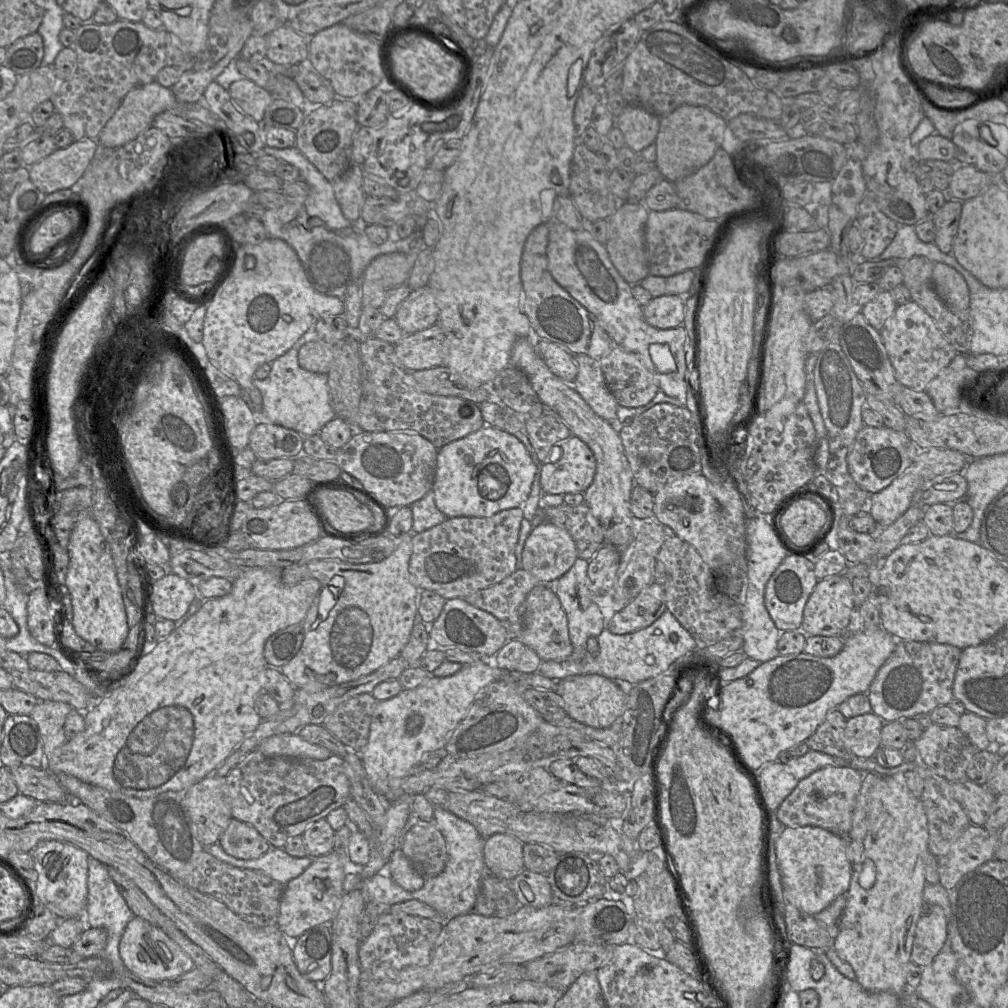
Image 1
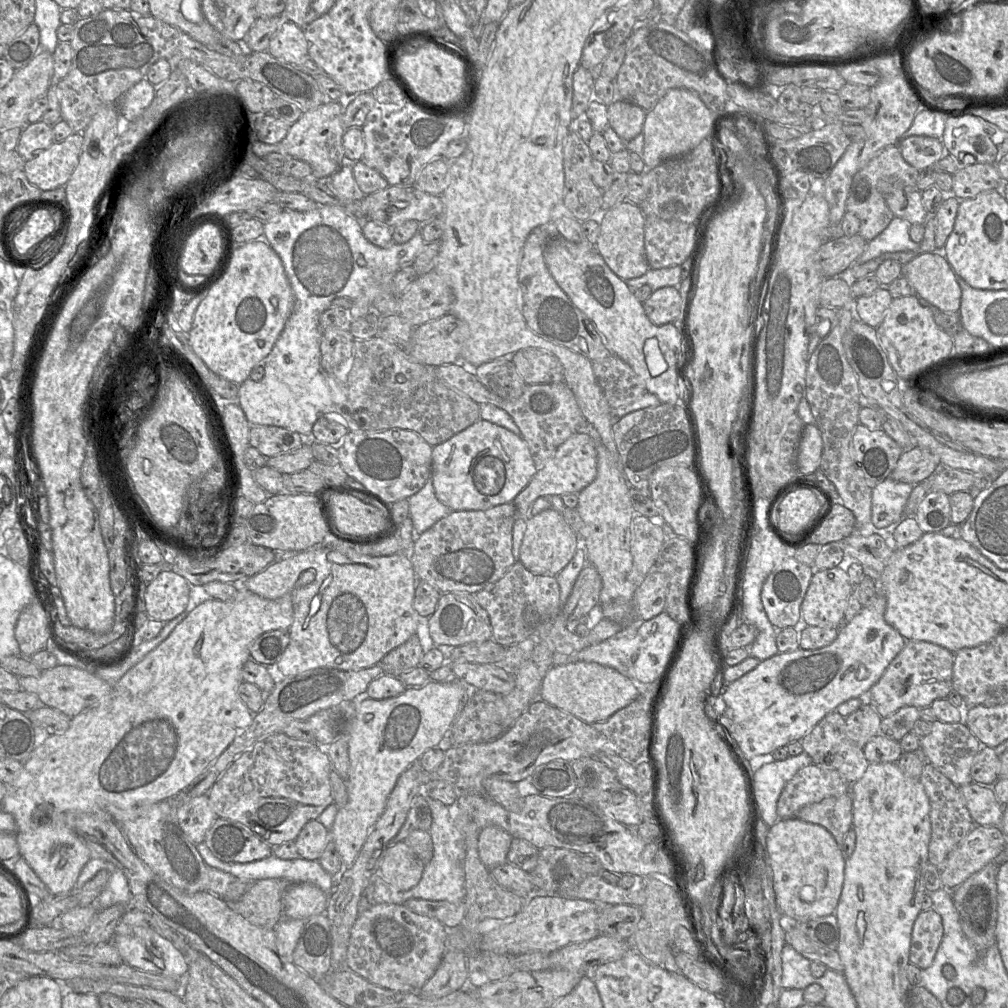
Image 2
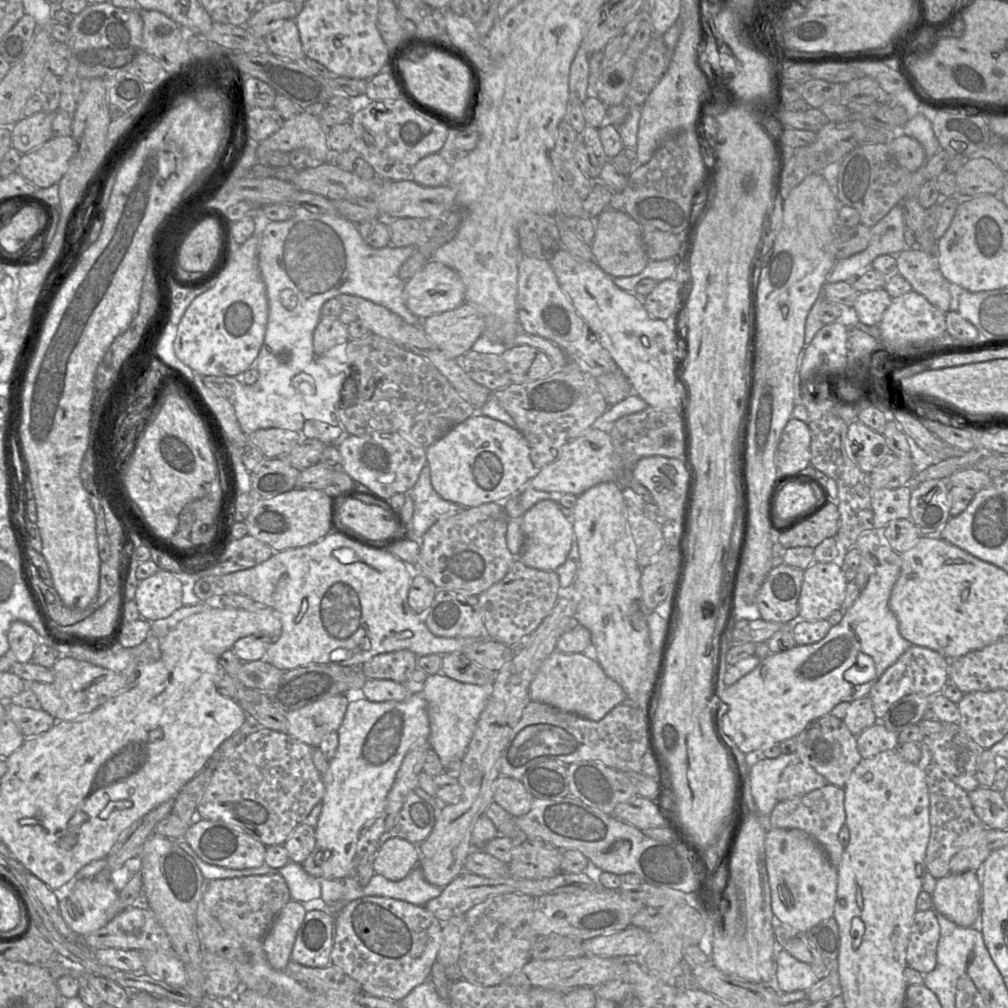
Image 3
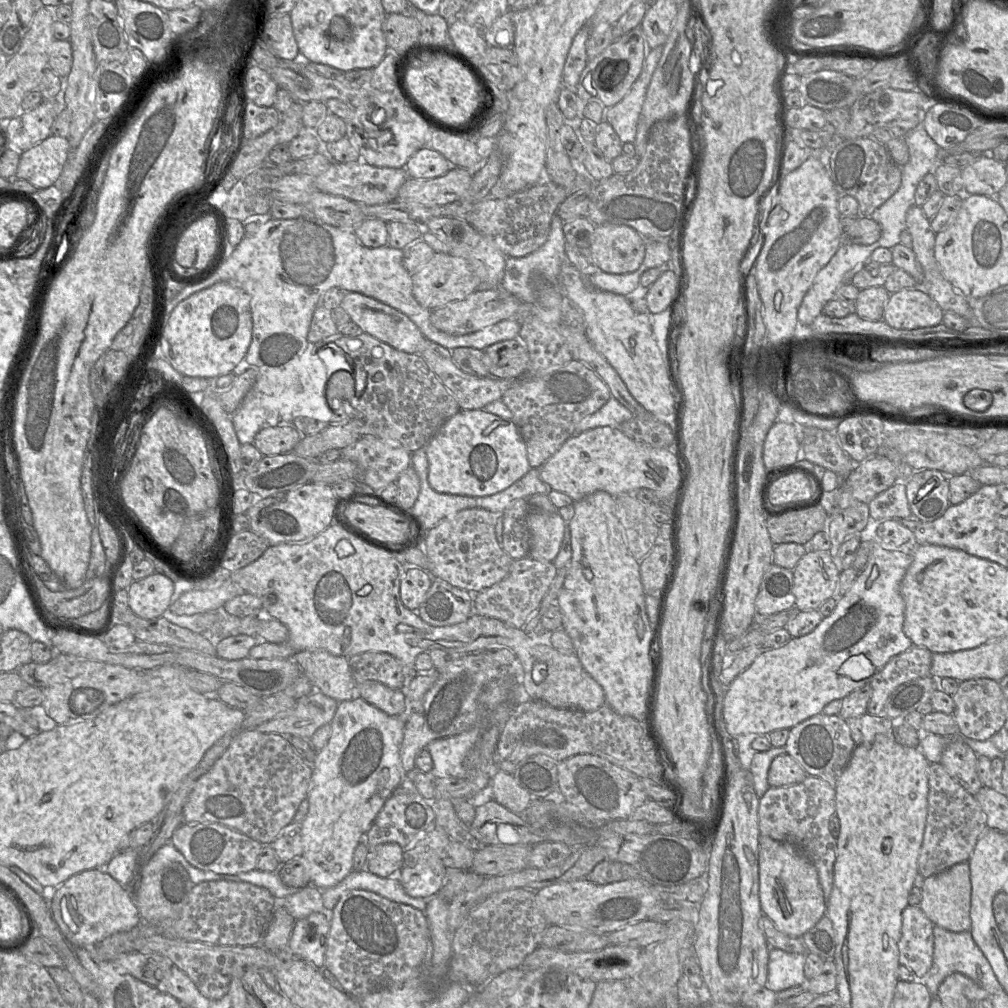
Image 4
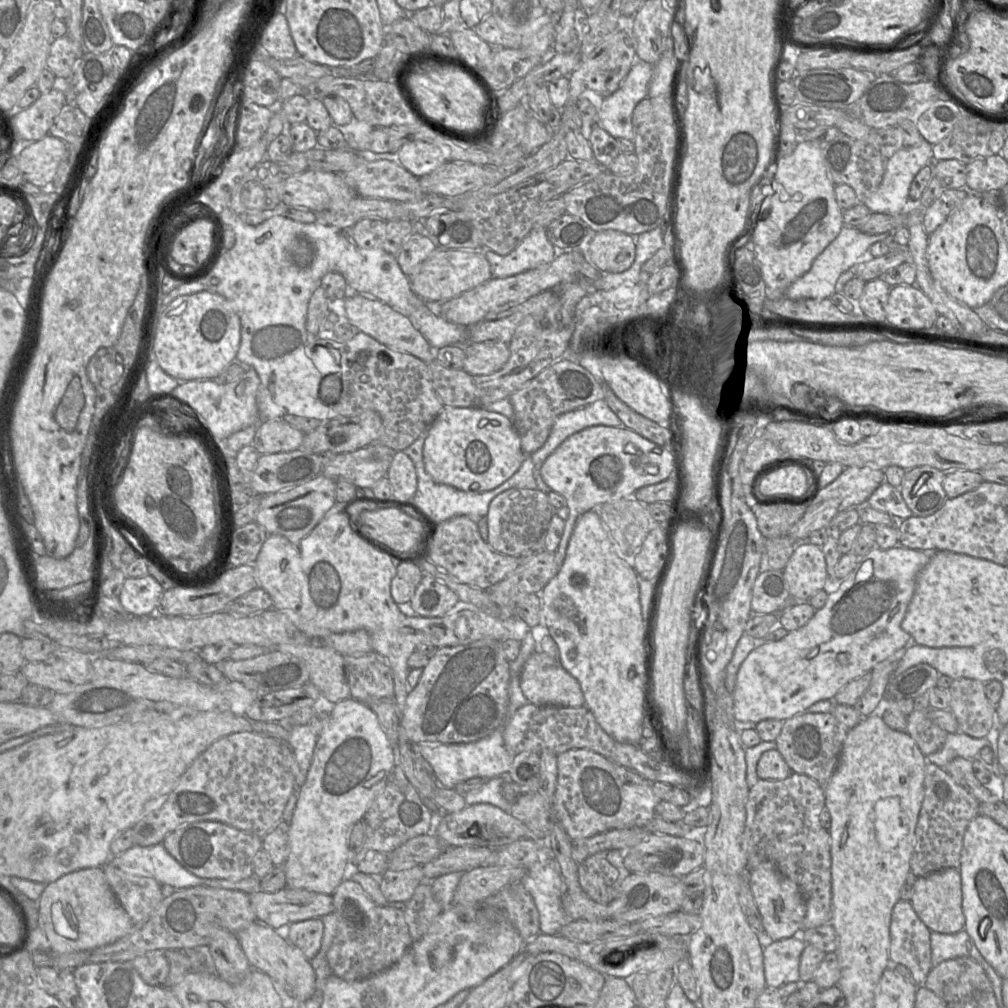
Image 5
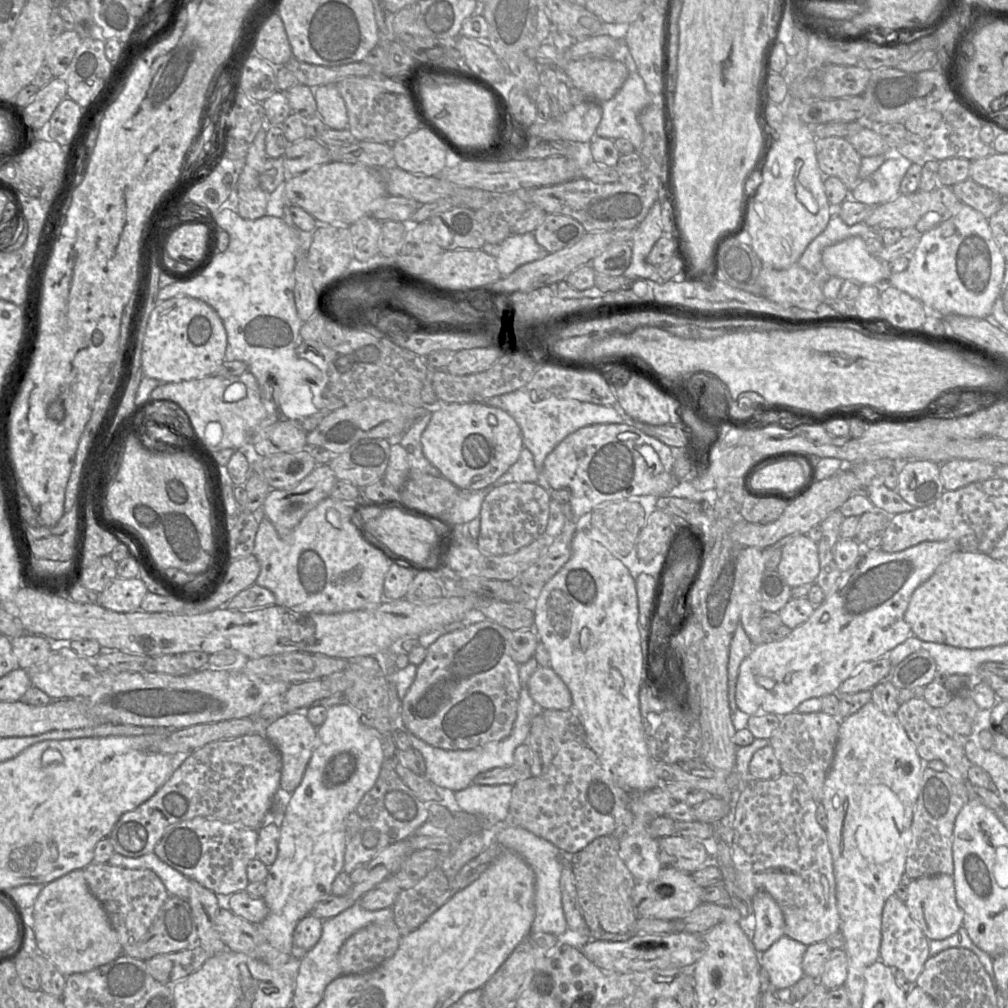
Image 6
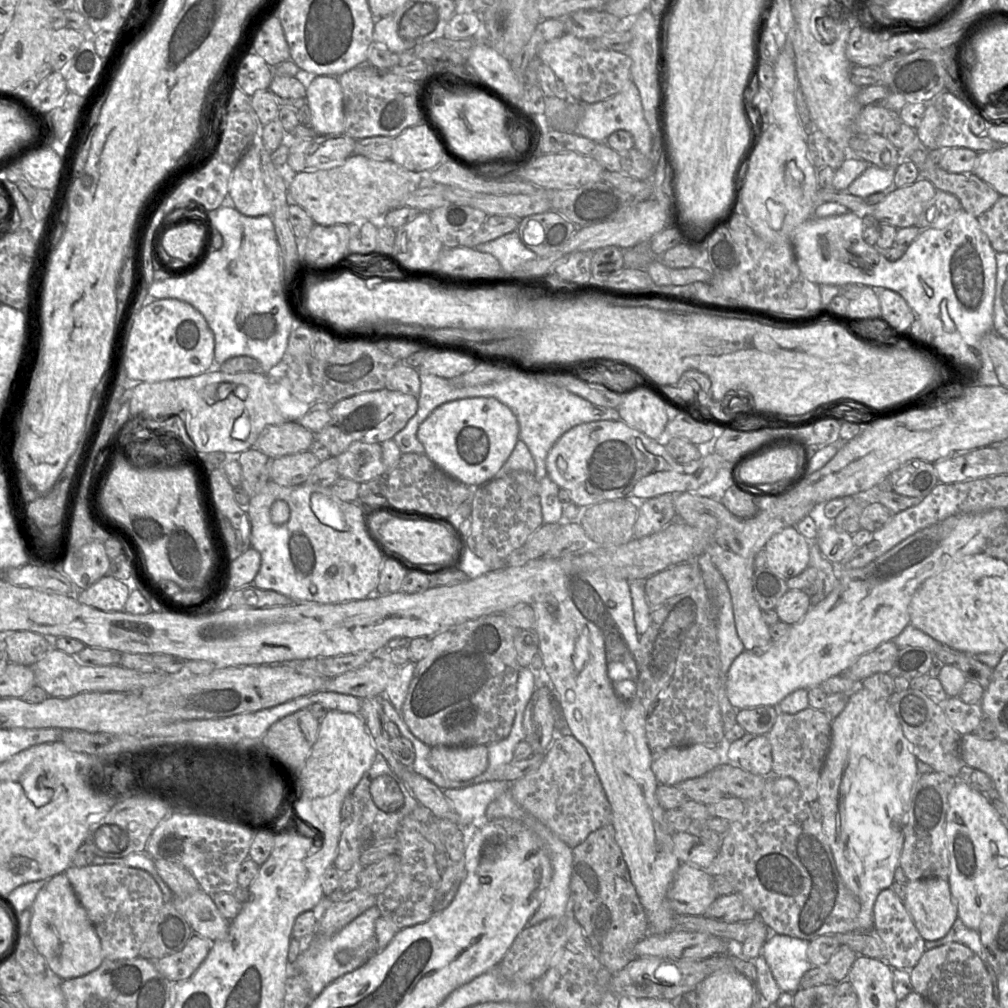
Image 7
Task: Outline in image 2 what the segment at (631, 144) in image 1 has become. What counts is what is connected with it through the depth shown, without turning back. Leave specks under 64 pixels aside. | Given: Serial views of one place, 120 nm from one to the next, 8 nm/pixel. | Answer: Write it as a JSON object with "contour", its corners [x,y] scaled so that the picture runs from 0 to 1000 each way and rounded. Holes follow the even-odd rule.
{"contour":[[[613,98],[603,104],[602,110],[603,125],[605,125],[613,133],[616,139],[620,142],[621,147],[621,142],[637,132],[642,111],[636,106],[617,98]]]}

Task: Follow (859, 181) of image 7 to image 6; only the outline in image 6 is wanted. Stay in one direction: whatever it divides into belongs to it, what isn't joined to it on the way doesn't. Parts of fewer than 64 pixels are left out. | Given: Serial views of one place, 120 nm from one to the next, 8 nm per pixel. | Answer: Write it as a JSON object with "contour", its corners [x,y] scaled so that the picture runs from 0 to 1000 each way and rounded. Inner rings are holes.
{"contour":[[[883,150],[874,165],[843,189],[843,195],[868,204],[889,197],[894,192],[894,179],[904,163],[901,157]]]}

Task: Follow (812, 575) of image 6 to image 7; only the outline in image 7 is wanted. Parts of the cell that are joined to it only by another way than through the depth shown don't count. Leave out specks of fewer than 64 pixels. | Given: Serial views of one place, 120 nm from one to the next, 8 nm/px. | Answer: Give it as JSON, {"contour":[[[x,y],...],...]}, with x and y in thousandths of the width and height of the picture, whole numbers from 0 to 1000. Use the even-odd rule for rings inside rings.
{"contour":[[[790,522],[781,523],[758,542],[761,563],[778,575],[790,572],[803,562],[804,542],[805,538],[792,528]]]}

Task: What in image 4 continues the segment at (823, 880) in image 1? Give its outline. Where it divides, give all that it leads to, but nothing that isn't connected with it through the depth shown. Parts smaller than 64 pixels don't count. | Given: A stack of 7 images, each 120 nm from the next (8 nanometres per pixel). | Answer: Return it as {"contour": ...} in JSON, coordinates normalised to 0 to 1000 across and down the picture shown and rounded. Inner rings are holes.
{"contour":[[[757,828],[753,831],[753,890],[757,907],[786,930],[795,931],[820,904],[812,865],[805,853],[789,839]]]}

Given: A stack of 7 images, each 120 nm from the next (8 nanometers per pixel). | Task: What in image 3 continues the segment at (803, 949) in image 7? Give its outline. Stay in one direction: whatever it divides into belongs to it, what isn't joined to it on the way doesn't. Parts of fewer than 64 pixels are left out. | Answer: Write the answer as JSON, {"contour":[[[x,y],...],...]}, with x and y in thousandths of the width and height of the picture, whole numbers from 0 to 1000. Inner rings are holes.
{"contour":[[[777,940],[770,946],[769,978],[776,984],[801,983],[813,971],[808,967],[805,957],[795,954]]]}

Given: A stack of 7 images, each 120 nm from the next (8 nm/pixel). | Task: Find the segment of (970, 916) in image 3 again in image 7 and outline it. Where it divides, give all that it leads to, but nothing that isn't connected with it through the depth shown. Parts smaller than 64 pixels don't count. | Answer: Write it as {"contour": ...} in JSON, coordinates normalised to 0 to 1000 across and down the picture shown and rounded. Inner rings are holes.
{"contour":[[[920,871],[901,873],[897,899],[918,934],[939,928],[950,911],[950,900],[940,873]]]}

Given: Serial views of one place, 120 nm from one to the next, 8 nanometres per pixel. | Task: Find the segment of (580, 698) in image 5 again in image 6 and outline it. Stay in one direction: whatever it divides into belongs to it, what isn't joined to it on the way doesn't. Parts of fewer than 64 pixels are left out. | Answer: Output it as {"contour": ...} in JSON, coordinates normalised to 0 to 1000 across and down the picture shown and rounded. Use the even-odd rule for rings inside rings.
{"contour":[[[535,661],[524,676],[524,686],[535,704],[564,704],[566,688],[547,662]]]}

